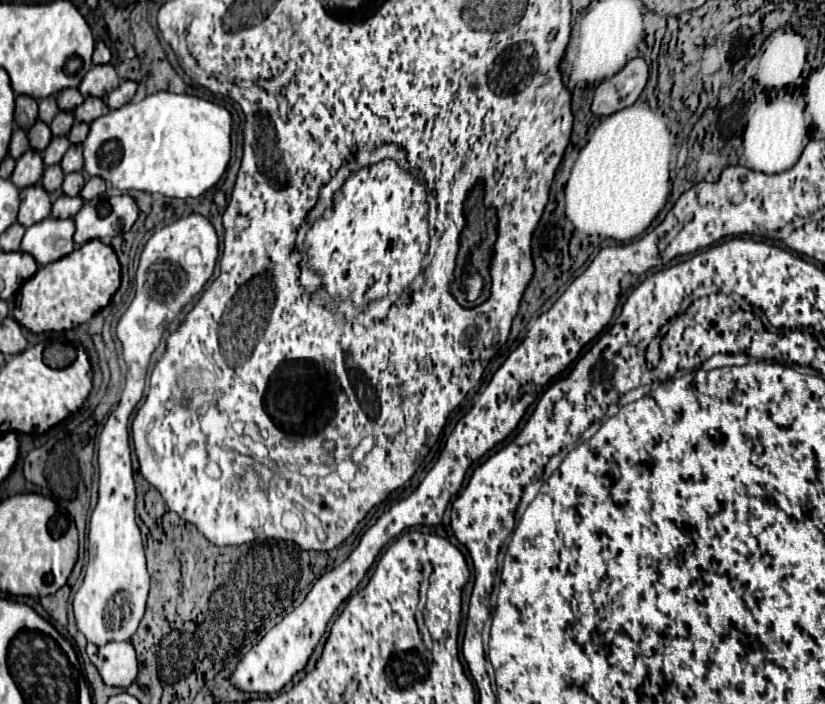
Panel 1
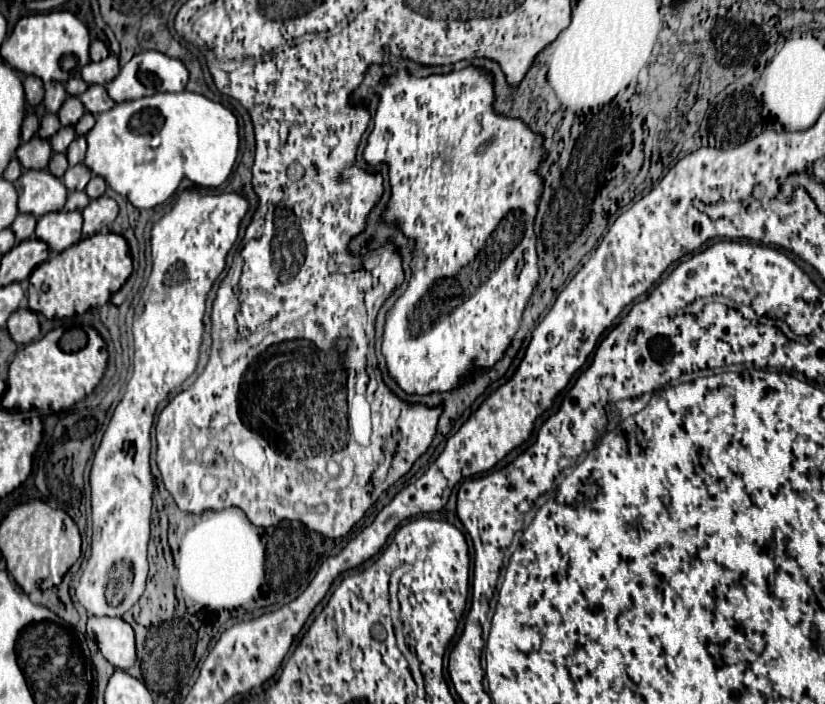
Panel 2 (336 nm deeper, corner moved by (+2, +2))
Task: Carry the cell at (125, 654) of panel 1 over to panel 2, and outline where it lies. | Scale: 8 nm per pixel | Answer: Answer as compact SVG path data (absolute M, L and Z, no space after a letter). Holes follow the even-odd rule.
M91 616L87 630L95 634L99 650L115 668L129 670L135 664L135 634L123 618Z

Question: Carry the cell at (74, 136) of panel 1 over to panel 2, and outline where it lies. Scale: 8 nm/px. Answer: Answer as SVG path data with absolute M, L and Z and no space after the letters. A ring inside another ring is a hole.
M87 112L87 114L75 124L75 132L77 132L77 136L85 136L85 134L93 128L93 124L95 124L95 118L93 118L91 112Z

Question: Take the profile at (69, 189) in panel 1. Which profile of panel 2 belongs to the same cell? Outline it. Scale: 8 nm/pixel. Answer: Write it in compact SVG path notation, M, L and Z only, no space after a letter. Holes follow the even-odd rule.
M77 164L77 166L71 166L65 176L63 176L63 182L67 186L69 192L75 192L75 190L85 190L87 182L91 180L93 172L85 166L85 164Z

